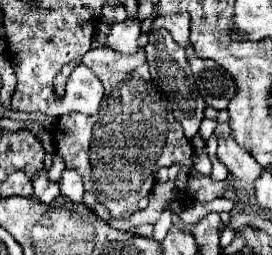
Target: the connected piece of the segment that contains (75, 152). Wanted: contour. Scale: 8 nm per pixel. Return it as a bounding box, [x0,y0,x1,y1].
[56,46,228,218]

